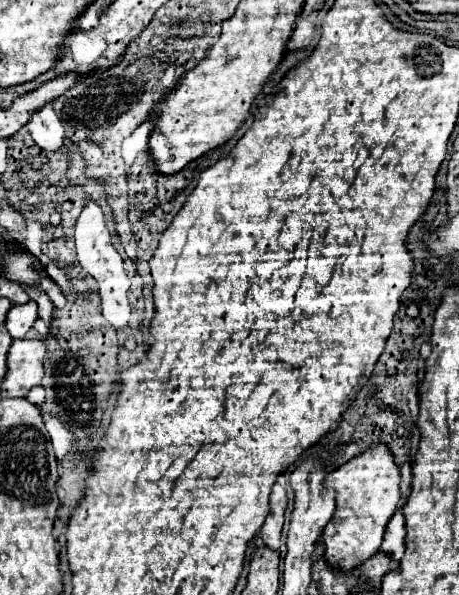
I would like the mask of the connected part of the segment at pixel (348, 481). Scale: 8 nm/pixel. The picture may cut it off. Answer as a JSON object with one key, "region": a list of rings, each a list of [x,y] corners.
{"region":[[[376,444],[346,464],[334,468],[326,476],[326,484],[330,484],[336,494],[336,512],[322,534],[326,544],[326,560],[338,568],[356,568],[356,564],[380,550],[386,524],[398,510],[402,498],[400,466],[394,462],[388,446]]]}

